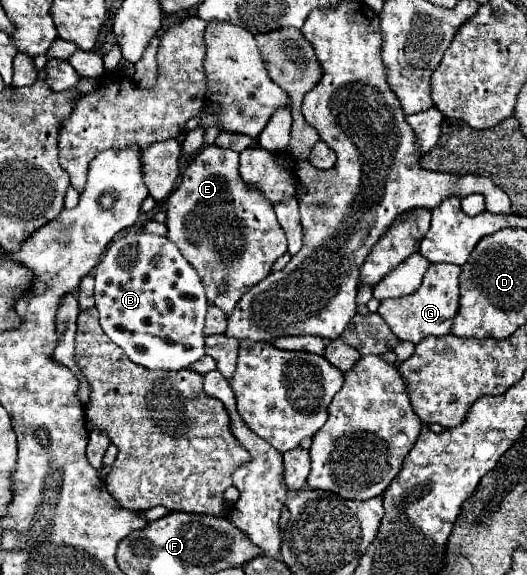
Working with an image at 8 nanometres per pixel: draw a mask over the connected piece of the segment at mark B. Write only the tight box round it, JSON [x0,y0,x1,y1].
[94,232,208,370]

